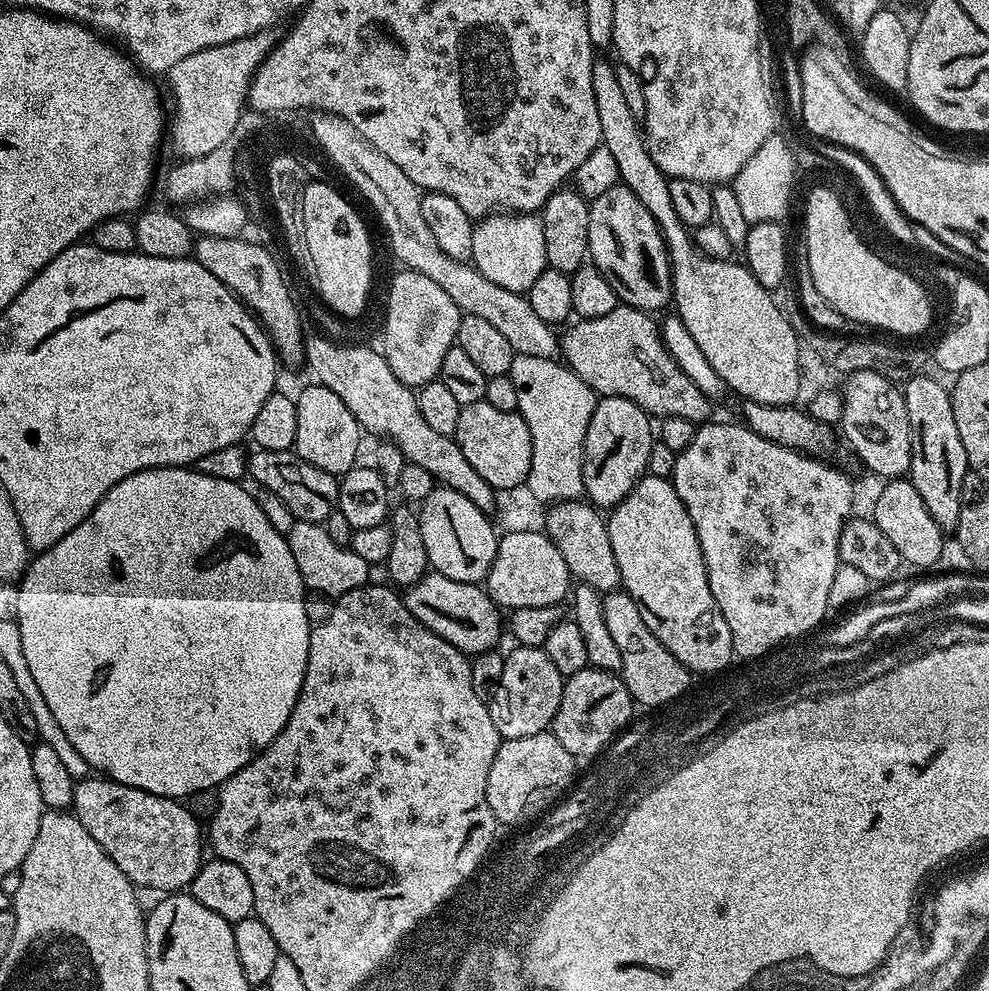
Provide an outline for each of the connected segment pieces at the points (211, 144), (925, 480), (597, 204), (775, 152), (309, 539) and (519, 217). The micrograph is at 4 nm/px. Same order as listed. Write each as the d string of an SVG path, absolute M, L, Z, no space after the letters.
M272 30L255 32L246 38L238 38L234 42L226 42L222 46L210 46L206 50L198 50L198 54L190 54L177 62L169 72L166 80L172 87L172 100L176 103L176 113L170 116L170 136L172 132L172 148L180 158L199 158L210 154L210 150L218 150L218 146L229 143L236 128L241 127L242 117L246 111L248 88L252 84L258 66L268 57L278 43L277 33Z
M923 374L911 377L902 391L912 427L912 461L907 475L922 502L926 502L930 518L940 528L954 530L958 526L958 510L962 510L962 478L970 475L970 469L962 438L958 438L958 425L954 423L952 393L934 377Z
M615 184L591 201L588 255L606 282L614 286L614 294L621 305L641 308L649 314L656 314L667 304L669 307L672 300L672 263L664 235L656 225L654 214L642 206L638 194L625 184Z
M779 134L768 136L730 184L734 194L738 194L742 215L748 219L749 225L785 219L783 216L792 204L792 187L796 184L796 176L798 180L798 160L792 157L791 146Z
M296 520L286 535L290 554L294 554L298 574L309 593L321 592L324 596L335 598L355 588L363 588L369 583L370 565L366 558L358 558L358 554L354 554L351 547L334 542L324 524Z
M493 214L483 217L473 227L474 246L472 247L471 263L490 282L497 286L506 286L506 290L511 292L527 293L530 286L538 279L538 274L542 274L548 267L546 258L546 238L544 237L544 221L536 214Z

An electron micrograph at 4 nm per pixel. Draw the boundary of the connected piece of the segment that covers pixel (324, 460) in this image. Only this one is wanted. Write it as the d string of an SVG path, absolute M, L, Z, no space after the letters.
M319 384L306 387L297 394L295 401L298 410L296 454L335 476L344 475L355 467L358 450L362 448L362 429L350 410L346 409L345 403L328 387Z

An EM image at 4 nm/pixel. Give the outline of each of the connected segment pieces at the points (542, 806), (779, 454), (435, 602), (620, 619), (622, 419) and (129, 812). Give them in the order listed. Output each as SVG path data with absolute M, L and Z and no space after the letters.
M548 730L526 734L526 738L501 739L498 754L494 754L494 766L490 766L490 778L486 778L486 802L490 802L490 810L501 825L531 825L540 820L550 806L556 804L573 787L572 775L576 772L576 764L577 757L572 756L570 750L566 750L566 746L562 746L556 735Z
M705 422L696 430L696 436L686 446L686 450L676 453L676 465L671 474L672 485L678 490L678 498L686 506L690 518L694 522L694 530L698 534L698 542L702 546L702 554L706 562L706 574L710 582L710 594L714 594L714 602L718 602L718 610L722 610L722 618L726 618L726 626L730 626L732 647L739 648L744 655L762 652L768 645L776 643L782 636L800 632L814 622L820 624L823 616L830 612L828 599L830 586L834 583L834 574L840 568L840 532L848 523L852 512L852 480L840 468L831 468L827 459L805 456L781 444L770 442L743 423L712 424Z
M432 570L411 590L405 591L402 599L410 614L414 614L426 630L438 634L438 638L446 638L446 642L450 642L450 646L459 652L479 654L493 651L499 645L496 643L500 640L500 628L502 632L502 616L480 584L458 582Z
M623 590L609 592L604 596L602 614L622 654L622 670L619 675L633 701L637 705L656 708L659 704L668 704L678 699L688 688L690 673L682 666L682 662L678 662L678 658L674 658L674 654L670 654L670 650L666 650L666 646L662 646L662 642L658 642L658 638L654 638L654 634L650 634L650 626L642 622L642 614L634 598Z
M621 396L599 397L590 426L586 426L583 476L587 499L600 508L620 504L645 475L653 443L654 424L647 412Z
M85 778L77 783L72 799L71 811L90 830L90 838L106 850L106 854L126 874L126 878L137 889L153 888L156 894L176 894L187 889L198 874L202 863L200 856L200 836L202 840L202 824L187 808L187 803L171 796L155 796L146 790L138 790L134 786L120 784L107 778Z

